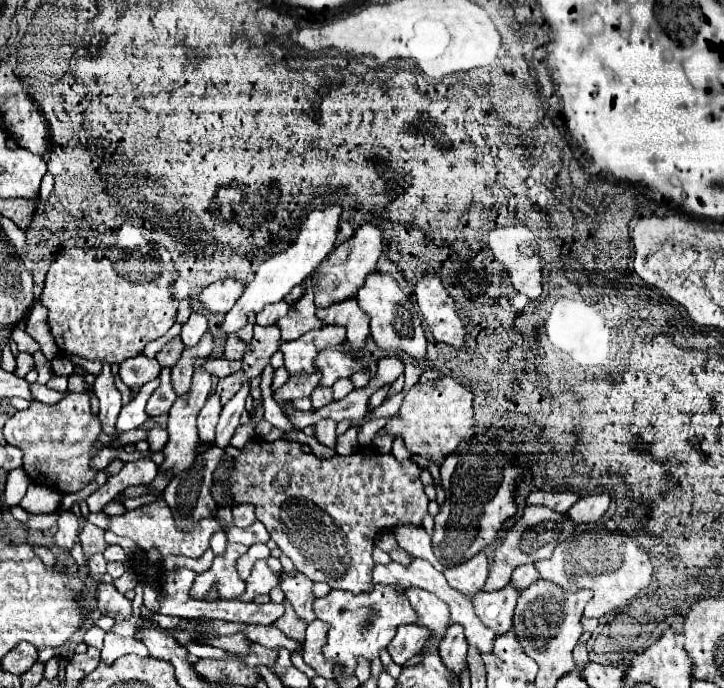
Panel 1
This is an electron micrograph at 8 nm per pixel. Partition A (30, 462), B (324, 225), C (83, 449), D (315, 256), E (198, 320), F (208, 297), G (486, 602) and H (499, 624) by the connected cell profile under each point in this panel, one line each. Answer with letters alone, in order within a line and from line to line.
A C
B D
E
F
G H

